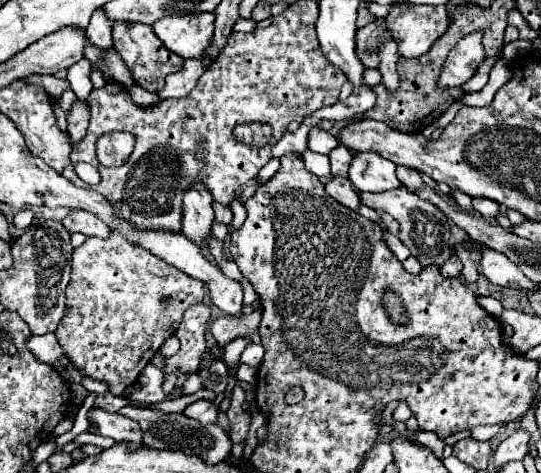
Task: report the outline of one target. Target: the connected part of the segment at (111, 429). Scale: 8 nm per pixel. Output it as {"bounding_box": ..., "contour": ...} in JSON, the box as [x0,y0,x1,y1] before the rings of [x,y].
{"bounding_box":[89,409,143,451],"contour":[[[91,409],[89,419],[97,427],[99,435],[109,435],[117,443],[125,441],[129,445],[129,451],[137,451],[143,447],[139,423],[135,423],[133,419],[117,415],[117,413],[107,413],[101,409]]]}

